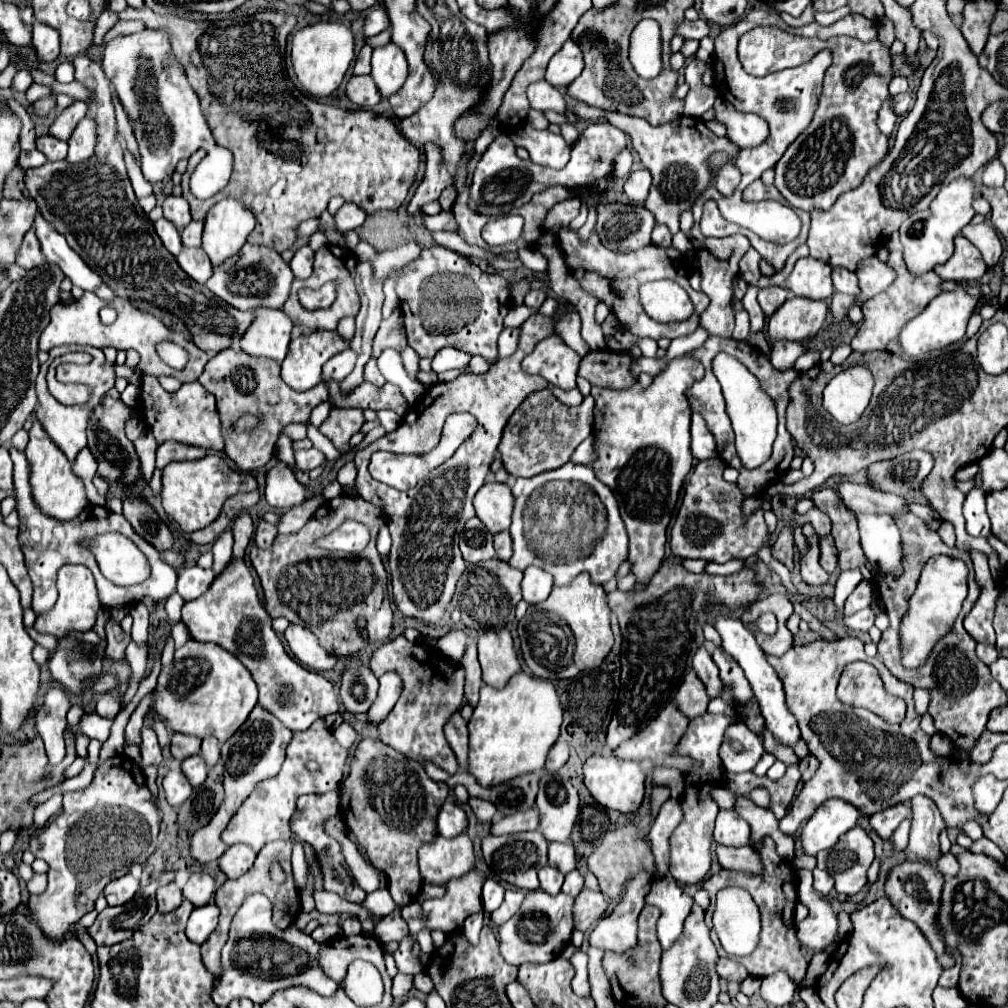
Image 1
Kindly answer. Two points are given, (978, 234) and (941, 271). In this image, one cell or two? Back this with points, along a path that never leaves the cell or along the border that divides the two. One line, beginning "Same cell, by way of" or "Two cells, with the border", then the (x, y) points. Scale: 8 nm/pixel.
Two cells, with the border (961, 234), (978, 248), (990, 269)

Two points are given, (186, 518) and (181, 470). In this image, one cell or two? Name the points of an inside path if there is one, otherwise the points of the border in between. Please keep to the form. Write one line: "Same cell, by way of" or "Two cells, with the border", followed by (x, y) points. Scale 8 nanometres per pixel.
Same cell, by way of (179, 514), (186, 492)

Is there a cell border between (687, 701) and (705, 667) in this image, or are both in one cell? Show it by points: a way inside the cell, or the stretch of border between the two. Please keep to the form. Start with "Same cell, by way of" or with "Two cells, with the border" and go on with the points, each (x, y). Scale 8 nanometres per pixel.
Two cells, with the border (689, 667), (695, 669), (697, 676), (700, 677), (700, 679), (704, 682), (706, 691), (708, 692), (708, 695), (711, 698)

